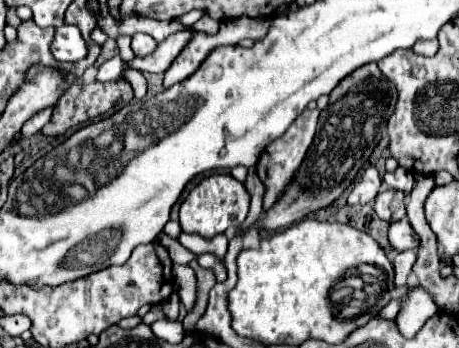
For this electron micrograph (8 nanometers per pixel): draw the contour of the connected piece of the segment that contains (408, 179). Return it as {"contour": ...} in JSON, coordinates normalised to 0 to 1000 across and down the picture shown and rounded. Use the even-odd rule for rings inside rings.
{"contour":[[[869,480],[861,497],[839,497],[839,503],[834,503],[834,520],[843,526],[843,537],[869,543],[869,549],[878,549],[882,560],[891,560],[891,555],[900,549],[900,537],[904,537],[900,503],[891,503],[891,491],[882,491],[878,480]]]}

